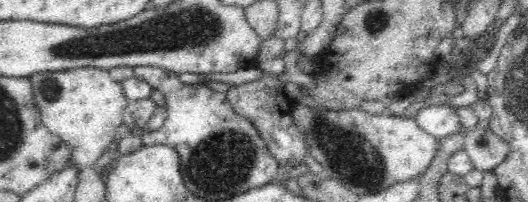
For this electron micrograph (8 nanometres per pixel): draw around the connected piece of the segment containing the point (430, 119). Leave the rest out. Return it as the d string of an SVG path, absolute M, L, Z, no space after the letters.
M431 104L420 108L412 116L420 129L438 140L462 127L460 119L448 105Z

